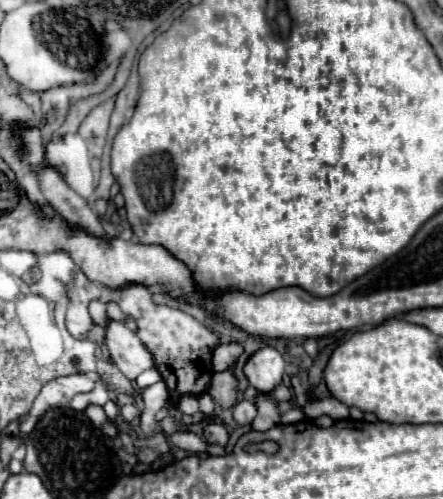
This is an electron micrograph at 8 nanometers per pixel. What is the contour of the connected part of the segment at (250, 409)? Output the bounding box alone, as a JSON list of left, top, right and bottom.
[234,401,258,425]

